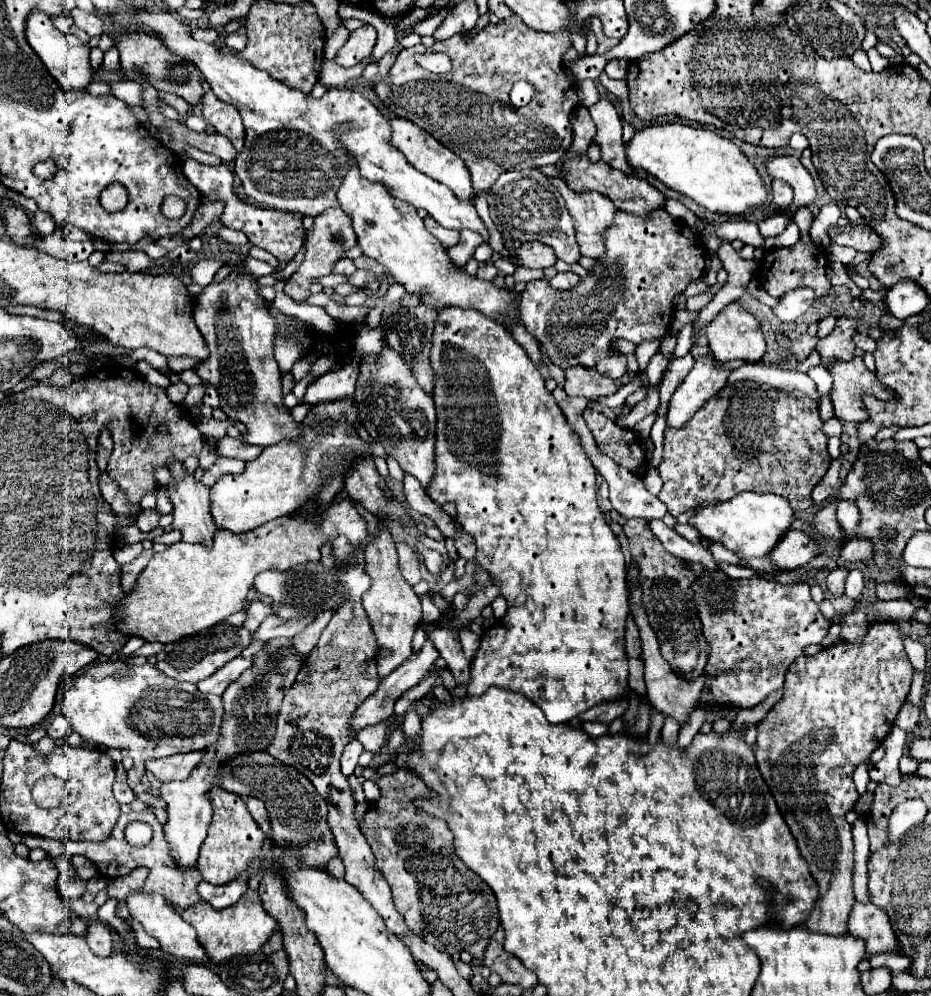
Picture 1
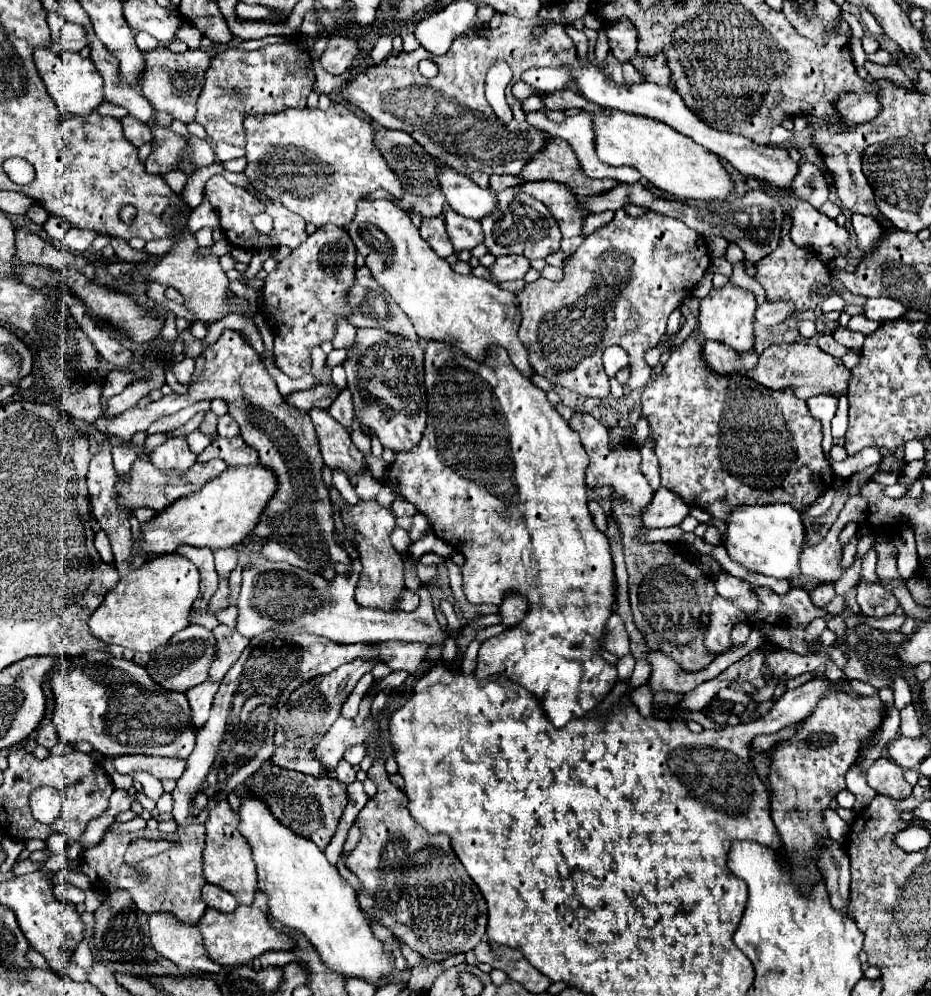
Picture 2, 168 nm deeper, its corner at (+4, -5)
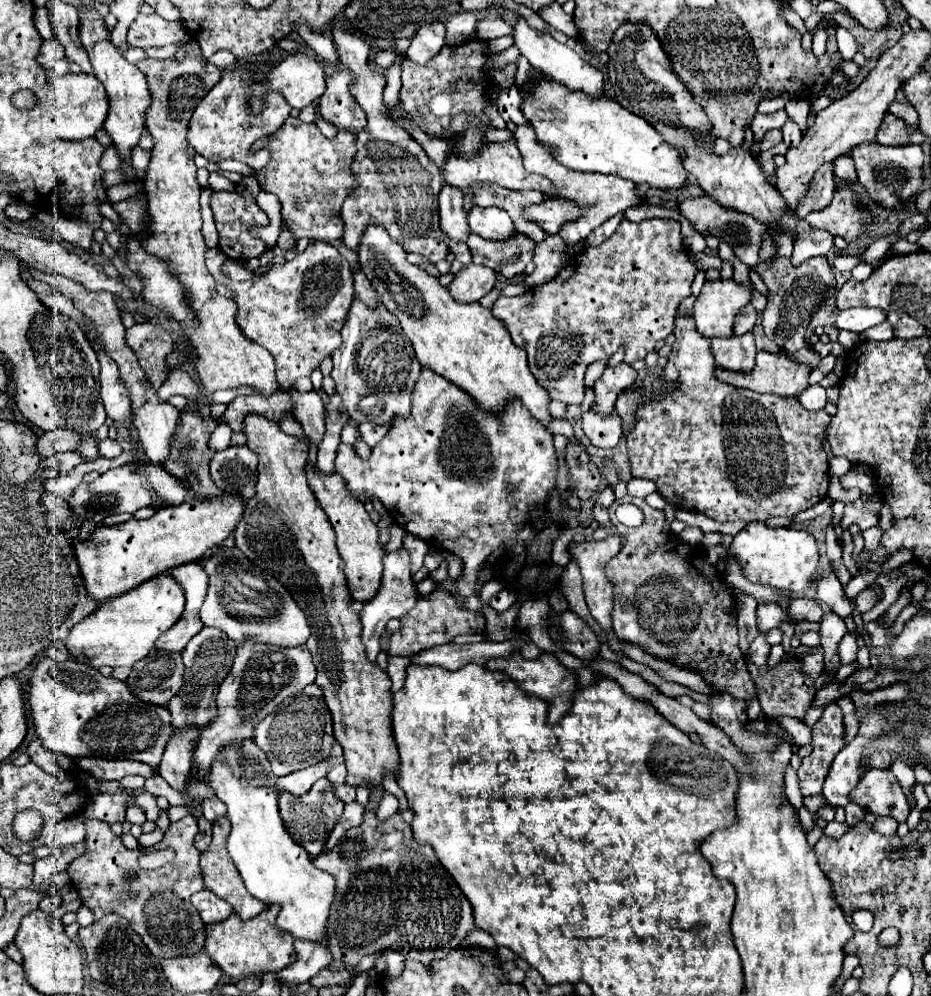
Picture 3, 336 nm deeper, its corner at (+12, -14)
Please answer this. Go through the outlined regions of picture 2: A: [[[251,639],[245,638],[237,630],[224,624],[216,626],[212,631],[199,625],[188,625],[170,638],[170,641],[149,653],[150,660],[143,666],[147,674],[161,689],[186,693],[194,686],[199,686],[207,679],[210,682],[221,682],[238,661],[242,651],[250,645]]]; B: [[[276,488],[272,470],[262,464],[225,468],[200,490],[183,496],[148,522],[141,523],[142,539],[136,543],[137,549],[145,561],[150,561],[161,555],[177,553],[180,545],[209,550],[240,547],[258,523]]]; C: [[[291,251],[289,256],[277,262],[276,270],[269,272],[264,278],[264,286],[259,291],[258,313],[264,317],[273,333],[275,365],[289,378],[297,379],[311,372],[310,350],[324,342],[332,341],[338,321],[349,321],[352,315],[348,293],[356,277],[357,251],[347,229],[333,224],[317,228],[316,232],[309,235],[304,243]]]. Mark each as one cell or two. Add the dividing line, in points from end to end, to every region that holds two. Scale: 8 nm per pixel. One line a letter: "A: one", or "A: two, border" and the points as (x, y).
A: two, border (211, 631), (217, 649), (207, 671), (208, 678)
B: one
C: one

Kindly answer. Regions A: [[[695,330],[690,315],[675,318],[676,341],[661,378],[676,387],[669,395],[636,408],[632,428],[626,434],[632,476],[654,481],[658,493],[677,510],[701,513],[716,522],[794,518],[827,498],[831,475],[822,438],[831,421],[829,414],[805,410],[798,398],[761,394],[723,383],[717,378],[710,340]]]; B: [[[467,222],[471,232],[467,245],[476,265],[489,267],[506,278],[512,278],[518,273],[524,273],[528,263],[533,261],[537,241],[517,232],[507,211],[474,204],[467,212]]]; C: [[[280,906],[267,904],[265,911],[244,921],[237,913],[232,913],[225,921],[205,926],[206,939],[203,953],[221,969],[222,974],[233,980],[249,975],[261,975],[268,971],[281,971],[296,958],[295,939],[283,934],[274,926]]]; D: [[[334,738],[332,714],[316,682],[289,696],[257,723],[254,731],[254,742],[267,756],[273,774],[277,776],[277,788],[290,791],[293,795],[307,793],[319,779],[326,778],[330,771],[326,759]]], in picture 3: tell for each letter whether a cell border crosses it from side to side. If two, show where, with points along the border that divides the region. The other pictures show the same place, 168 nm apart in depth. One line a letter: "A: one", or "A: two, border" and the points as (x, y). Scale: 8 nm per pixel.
A: one
B: two, border (516, 232), (502, 239), (488, 239), (474, 233), (471, 234)
C: one
D: two, border (325, 760), (321, 759), (309, 766), (293, 770), (277, 778)

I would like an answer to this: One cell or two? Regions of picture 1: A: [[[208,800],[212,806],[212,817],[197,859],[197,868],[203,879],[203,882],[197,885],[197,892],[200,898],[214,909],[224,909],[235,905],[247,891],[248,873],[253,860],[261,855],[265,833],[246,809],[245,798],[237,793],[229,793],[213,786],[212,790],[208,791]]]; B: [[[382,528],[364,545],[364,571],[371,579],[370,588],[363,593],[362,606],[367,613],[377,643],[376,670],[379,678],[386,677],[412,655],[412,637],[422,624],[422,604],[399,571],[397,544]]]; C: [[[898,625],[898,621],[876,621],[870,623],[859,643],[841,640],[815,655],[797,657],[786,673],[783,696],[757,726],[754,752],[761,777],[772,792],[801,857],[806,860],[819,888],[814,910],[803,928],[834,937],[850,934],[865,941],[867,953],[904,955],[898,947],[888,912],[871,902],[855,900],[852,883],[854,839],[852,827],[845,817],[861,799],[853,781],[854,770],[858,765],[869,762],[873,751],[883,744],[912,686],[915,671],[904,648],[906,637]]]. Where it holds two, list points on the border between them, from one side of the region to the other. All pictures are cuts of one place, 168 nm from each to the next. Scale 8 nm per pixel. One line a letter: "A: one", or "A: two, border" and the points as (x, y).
A: two, border (247, 874), (241, 874), (228, 882), (218, 885), (207, 881), (203, 882)
B: one
C: two, border (855, 900), (847, 918), (848, 933)

